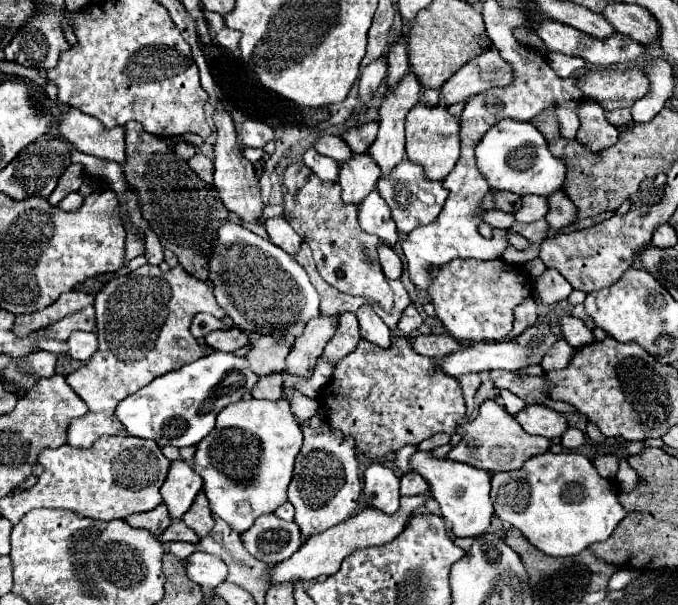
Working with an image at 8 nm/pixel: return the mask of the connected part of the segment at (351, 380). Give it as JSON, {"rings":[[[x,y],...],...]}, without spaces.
{"rings":[[[392,337],[392,345],[388,349],[376,347],[362,339],[356,351],[352,351],[350,355],[340,359],[340,363],[336,363],[332,381],[328,381],[322,387],[316,401],[332,409],[332,413],[328,413],[326,417],[326,423],[334,429],[340,429],[346,437],[354,437],[356,451],[372,459],[384,457],[406,445],[418,445],[436,433],[452,435],[458,431],[458,425],[466,415],[460,383],[454,377],[440,373],[436,359],[414,353],[406,337]]]}

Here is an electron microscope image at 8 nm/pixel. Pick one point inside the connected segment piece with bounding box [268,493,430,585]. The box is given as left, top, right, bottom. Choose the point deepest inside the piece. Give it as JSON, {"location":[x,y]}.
{"location":[322,554]}

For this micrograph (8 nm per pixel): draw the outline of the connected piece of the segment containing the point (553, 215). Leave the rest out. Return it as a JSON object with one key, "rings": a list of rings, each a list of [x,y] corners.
{"rings":[[[558,191],[556,195],[548,197],[548,205],[550,205],[550,211],[548,211],[548,215],[546,215],[546,221],[548,221],[550,229],[548,229],[546,239],[554,237],[554,235],[560,233],[564,227],[572,225],[574,217],[576,217],[576,207],[574,207],[574,203],[566,197],[564,191]]]}

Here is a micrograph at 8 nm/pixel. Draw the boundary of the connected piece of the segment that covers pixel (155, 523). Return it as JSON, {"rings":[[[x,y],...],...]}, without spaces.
{"rings":[[[158,505],[156,509],[148,511],[148,513],[134,513],[126,519],[126,523],[130,527],[136,527],[136,529],[148,529],[152,531],[154,537],[160,537],[160,533],[172,523],[170,515],[168,515],[168,509],[164,505]]]}

